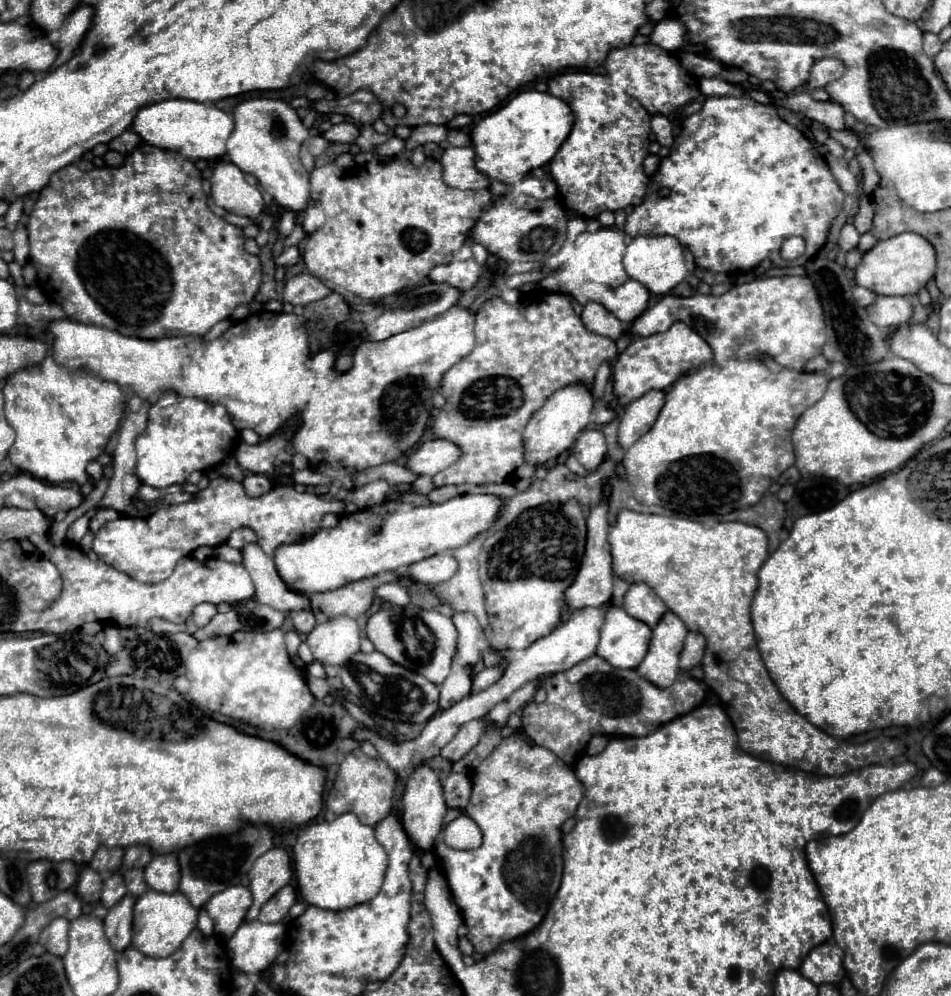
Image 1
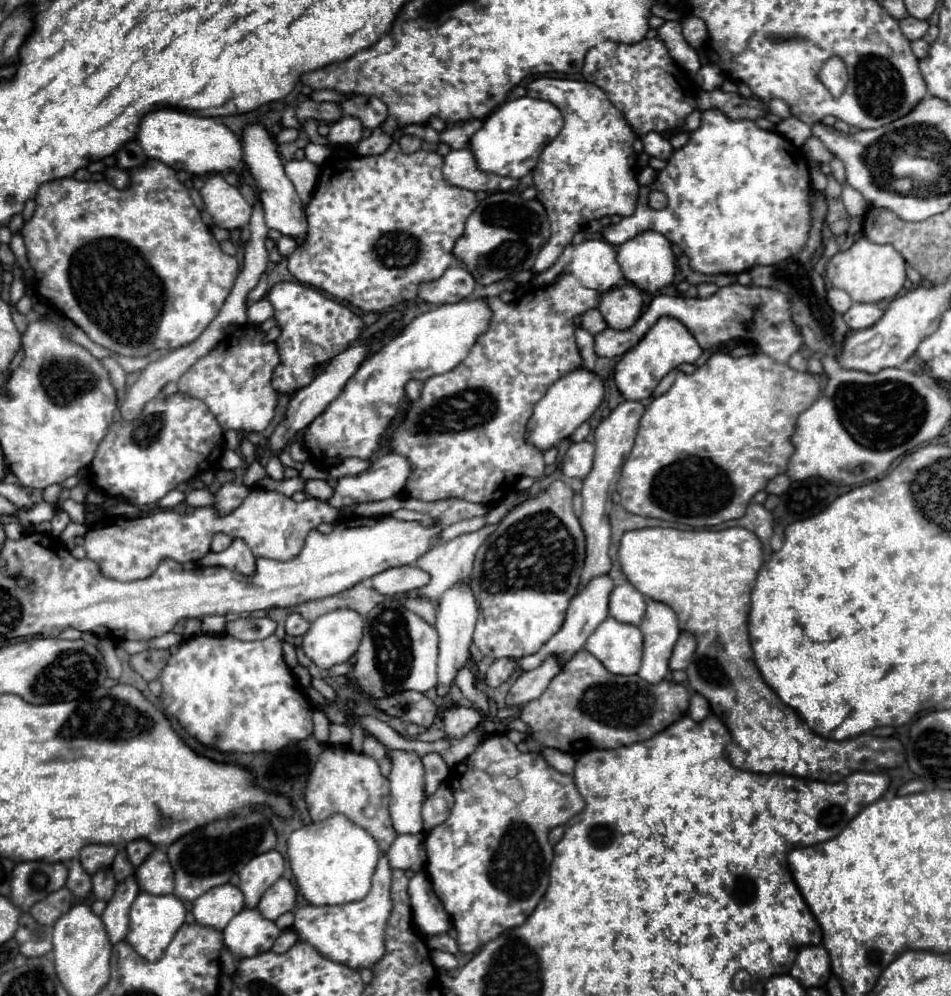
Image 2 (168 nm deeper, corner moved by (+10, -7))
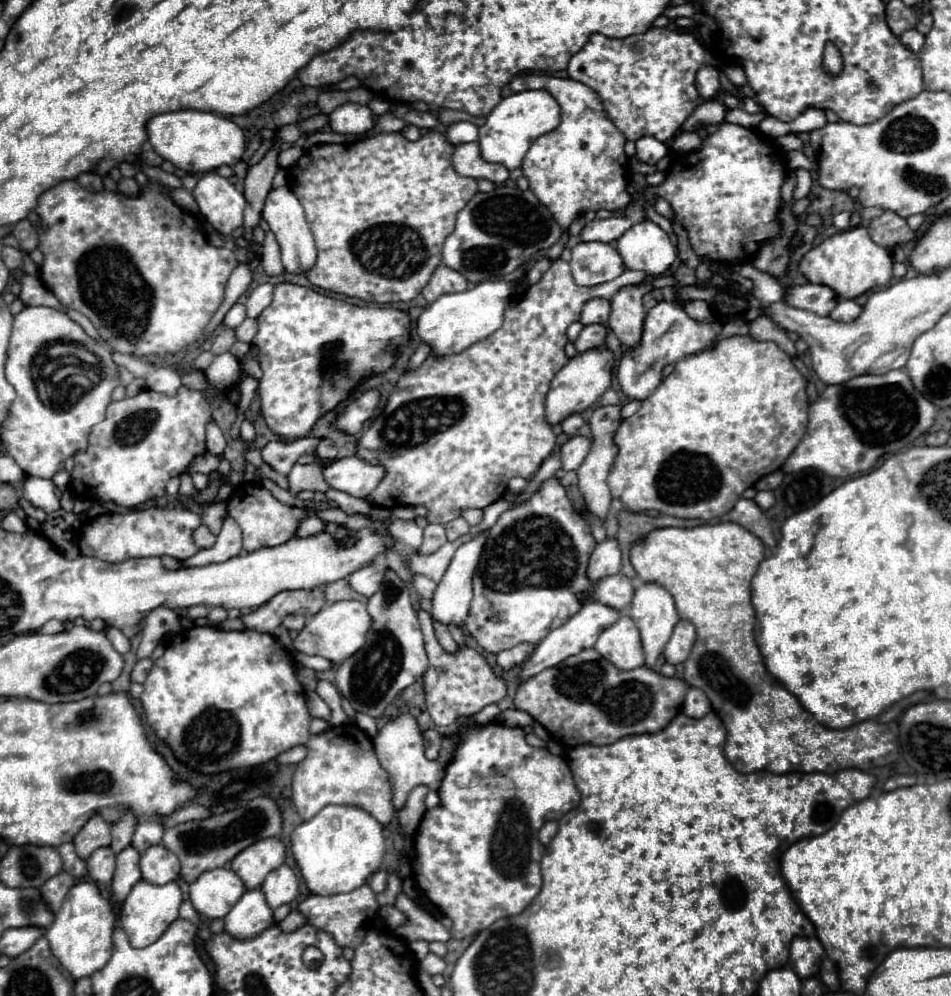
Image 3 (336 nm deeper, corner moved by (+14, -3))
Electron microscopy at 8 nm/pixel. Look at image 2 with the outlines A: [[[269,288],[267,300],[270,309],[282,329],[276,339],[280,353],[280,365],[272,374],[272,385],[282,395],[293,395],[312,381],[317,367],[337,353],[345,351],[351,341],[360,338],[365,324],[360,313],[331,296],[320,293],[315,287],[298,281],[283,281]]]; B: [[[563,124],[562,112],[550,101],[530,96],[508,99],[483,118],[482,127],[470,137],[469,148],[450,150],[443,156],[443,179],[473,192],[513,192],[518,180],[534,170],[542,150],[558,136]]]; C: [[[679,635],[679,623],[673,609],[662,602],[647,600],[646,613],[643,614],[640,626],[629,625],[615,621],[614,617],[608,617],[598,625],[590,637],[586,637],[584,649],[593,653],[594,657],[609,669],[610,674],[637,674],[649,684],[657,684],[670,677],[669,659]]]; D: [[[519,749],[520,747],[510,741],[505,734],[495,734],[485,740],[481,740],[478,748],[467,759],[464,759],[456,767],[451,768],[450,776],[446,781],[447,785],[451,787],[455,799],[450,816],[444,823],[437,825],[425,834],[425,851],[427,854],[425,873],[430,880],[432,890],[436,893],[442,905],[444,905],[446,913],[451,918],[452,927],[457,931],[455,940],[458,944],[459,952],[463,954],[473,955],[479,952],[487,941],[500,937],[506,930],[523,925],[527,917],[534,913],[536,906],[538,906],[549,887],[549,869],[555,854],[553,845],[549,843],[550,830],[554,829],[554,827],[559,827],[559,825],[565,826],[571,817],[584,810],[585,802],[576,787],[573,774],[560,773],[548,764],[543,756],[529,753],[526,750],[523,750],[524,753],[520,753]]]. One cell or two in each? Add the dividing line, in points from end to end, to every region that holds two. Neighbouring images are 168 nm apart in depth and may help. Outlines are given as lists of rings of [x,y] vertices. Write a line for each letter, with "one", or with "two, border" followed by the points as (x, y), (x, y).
A: one
B: two, border (469, 147), (476, 165), (481, 170), (502, 176), (511, 175), (517, 180)
C: two, border (639, 626), (642, 636), (642, 654), (637, 673)
D: one

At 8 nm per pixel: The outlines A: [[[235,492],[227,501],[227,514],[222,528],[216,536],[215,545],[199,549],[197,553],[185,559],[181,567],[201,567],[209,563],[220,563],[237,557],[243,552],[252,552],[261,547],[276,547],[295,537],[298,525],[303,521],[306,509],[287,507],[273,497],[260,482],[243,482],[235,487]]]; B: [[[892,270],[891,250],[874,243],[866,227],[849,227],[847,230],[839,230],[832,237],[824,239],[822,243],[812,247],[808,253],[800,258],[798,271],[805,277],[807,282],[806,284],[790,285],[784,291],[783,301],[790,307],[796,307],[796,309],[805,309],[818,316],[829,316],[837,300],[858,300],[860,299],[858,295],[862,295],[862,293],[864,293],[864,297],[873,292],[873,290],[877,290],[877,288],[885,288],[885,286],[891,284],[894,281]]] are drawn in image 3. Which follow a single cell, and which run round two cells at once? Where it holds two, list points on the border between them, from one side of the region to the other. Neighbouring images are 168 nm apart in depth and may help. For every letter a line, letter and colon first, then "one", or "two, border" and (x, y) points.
A: two, border (227, 514), (239, 526), (242, 548), (244, 550)
B: two, border (807, 282), (825, 284), (836, 295), (837, 299)

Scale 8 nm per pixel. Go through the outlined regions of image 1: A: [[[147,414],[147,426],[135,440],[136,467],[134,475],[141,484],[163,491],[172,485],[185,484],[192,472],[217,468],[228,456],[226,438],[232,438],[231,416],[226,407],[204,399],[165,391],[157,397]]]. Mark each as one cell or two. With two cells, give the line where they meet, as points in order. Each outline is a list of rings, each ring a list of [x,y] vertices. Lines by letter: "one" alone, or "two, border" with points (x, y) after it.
A: one

